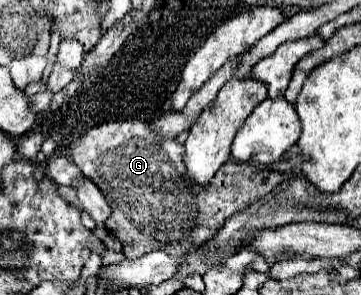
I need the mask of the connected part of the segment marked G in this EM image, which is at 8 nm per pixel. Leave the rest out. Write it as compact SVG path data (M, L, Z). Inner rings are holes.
M139 119L109 120L95 125L70 144L70 149L72 161L104 193L112 209L106 229L118 237L128 259L158 249L176 257L192 253L232 213L252 205L252 201L264 197L264 193L270 193L280 183L280 175L270 167L228 161L214 175L212 183L196 185L182 161L184 145L176 139L158 137L149 123Z

